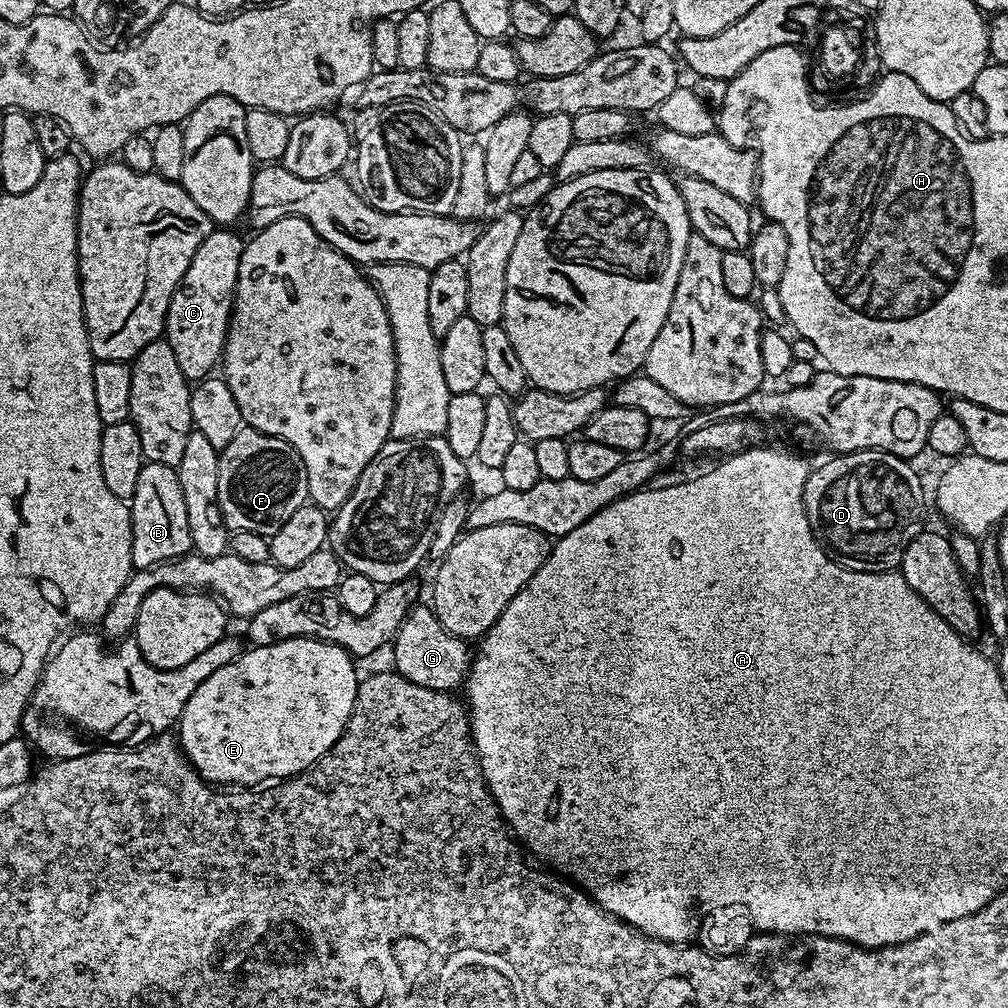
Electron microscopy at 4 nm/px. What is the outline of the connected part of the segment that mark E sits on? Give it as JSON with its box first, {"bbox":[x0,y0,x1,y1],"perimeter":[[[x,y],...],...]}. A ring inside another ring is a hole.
{"bbox":[178,638,358,786],"perimeter":[[[290,638],[274,642],[270,646],[252,646],[241,651],[239,658],[230,662],[230,666],[222,666],[222,670],[210,674],[210,678],[206,678],[206,682],[202,682],[202,686],[198,686],[194,694],[190,694],[190,702],[186,702],[186,710],[182,710],[178,721],[178,739],[184,755],[188,757],[196,773],[213,786],[260,786],[265,782],[279,782],[289,776],[299,776],[332,750],[334,742],[338,742],[348,725],[348,719],[354,710],[358,683],[356,668],[352,663],[353,657],[342,646],[314,638]]]}

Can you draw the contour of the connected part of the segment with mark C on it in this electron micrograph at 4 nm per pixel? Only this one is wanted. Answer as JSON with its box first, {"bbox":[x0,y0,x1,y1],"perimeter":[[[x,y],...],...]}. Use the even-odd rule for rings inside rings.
{"bbox":[163,227,246,382],"perimeter":[[[217,227],[206,238],[206,242],[202,242],[202,246],[198,246],[198,250],[194,250],[194,258],[190,258],[190,266],[186,266],[186,274],[182,278],[180,286],[174,290],[174,294],[170,298],[170,306],[168,307],[168,313],[166,314],[166,322],[164,323],[163,339],[168,341],[170,350],[174,350],[174,358],[178,358],[178,367],[181,368],[182,374],[190,382],[199,382],[209,375],[208,372],[212,367],[221,363],[224,355],[224,343],[228,341],[228,321],[232,319],[232,310],[234,307],[234,301],[236,299],[236,283],[238,282],[238,266],[240,265],[240,259],[244,253],[244,245],[246,243],[245,237],[240,237],[238,233],[232,232],[236,230],[229,230],[227,227]]]}

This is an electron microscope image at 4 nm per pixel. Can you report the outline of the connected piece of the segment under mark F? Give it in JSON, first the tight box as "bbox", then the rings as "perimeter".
{"bbox":[218,426,308,538],"perimeter":[[[245,426],[220,452],[218,502],[232,532],[253,532],[270,538],[307,500],[308,479],[302,458],[282,438]]]}

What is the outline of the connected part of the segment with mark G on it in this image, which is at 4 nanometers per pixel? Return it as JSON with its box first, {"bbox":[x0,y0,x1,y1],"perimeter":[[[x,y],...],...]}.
{"bbox":[391,606,474,693],"perimeter":[[[417,606],[408,611],[408,616],[396,631],[391,648],[395,671],[410,682],[435,692],[451,693],[456,690],[452,688],[459,684],[461,687],[468,679],[468,669],[472,667],[474,659],[473,653],[468,653],[469,645],[457,636],[450,635],[428,606]]]}

